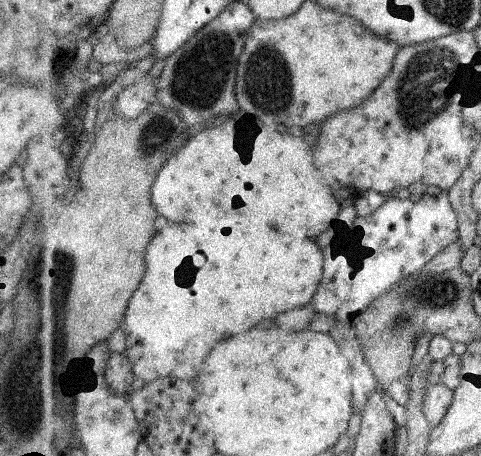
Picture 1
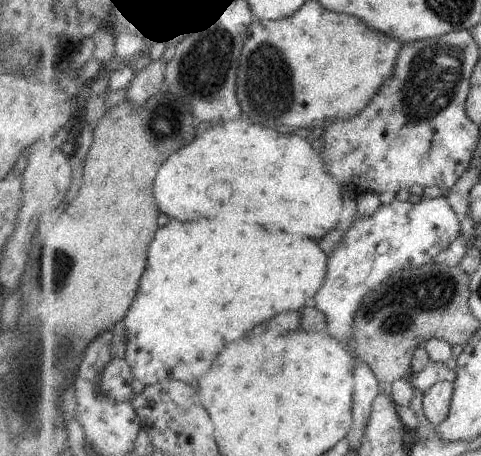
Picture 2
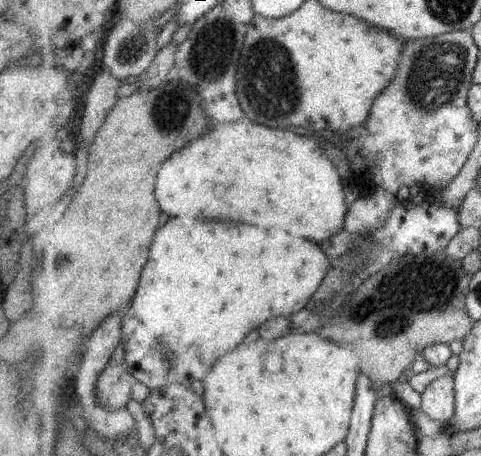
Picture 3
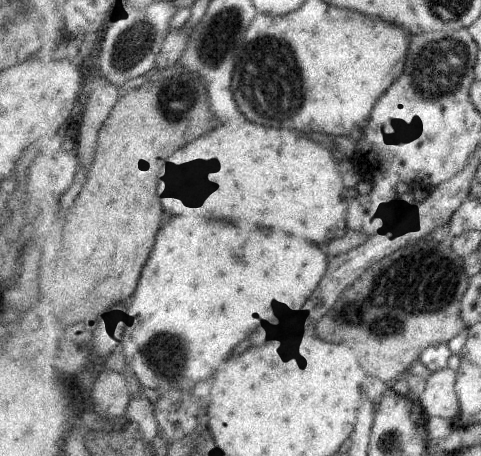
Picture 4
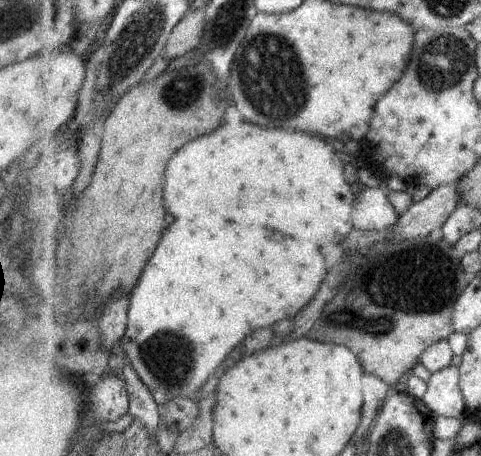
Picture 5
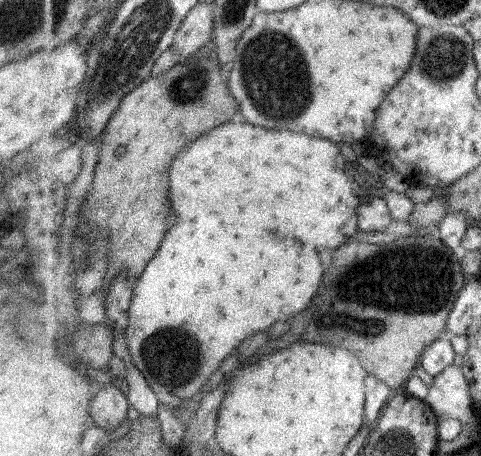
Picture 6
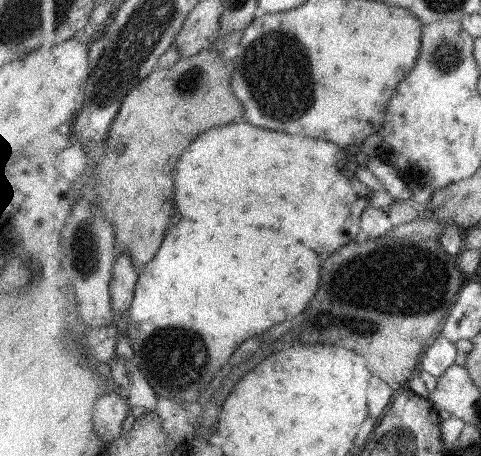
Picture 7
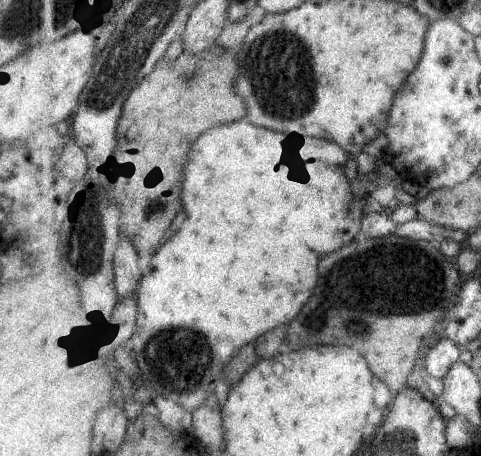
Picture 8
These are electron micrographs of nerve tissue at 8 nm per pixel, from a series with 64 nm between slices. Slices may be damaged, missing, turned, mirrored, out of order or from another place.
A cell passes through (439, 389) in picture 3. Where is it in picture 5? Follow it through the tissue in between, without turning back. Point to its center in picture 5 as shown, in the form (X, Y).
(445, 396)

